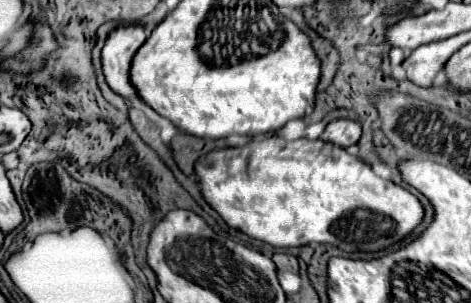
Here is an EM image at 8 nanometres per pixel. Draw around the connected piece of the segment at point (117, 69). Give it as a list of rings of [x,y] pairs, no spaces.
[[[141,24],[117,26],[109,32],[101,50],[101,66],[107,84],[113,92],[125,98],[137,98],[135,88],[129,84],[129,66],[135,52],[143,46],[147,34]]]

